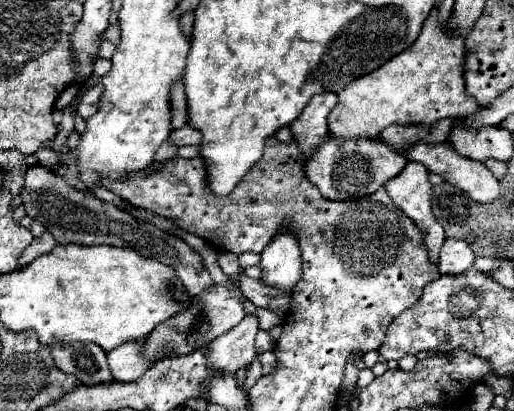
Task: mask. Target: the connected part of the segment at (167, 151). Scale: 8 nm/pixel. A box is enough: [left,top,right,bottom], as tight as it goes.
[155,140,177,162]

